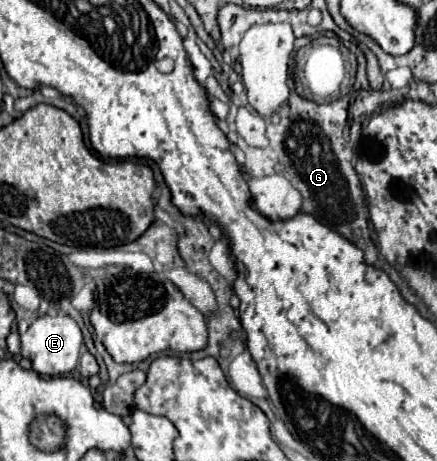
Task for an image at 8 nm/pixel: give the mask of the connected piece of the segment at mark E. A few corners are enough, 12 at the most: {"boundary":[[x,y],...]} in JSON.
{"boundary":[[39,316],[21,356],[43,376],[75,370],[83,334],[71,316]]}

